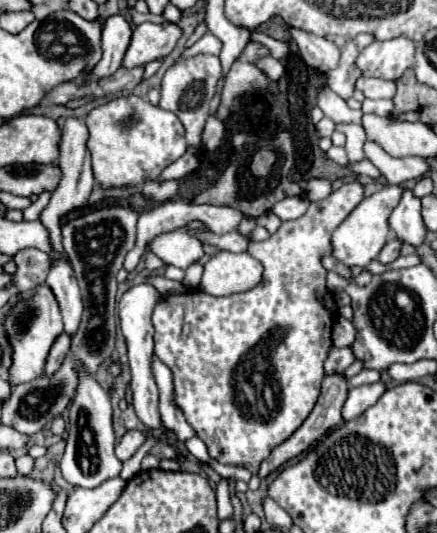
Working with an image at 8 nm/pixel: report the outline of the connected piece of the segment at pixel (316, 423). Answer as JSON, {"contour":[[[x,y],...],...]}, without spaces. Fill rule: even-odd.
{"contour":[[[332,374],[332,376],[326,376],[324,380],[322,380],[322,390],[320,390],[320,398],[318,398],[318,402],[316,402],[316,406],[314,406],[314,410],[310,412],[310,416],[304,420],[304,424],[288,438],[288,440],[284,440],[280,446],[276,446],[274,448],[274,452],[262,462],[262,466],[260,466],[260,472],[258,472],[258,476],[260,478],[266,478],[270,472],[274,472],[274,470],[278,470],[284,462],[288,462],[288,460],[292,460],[292,458],[296,458],[298,454],[302,454],[304,450],[308,450],[318,438],[322,438],[328,430],[332,430],[332,428],[336,428],[336,426],[340,426],[342,424],[342,416],[340,416],[340,406],[344,404],[344,398],[348,396],[348,382],[342,378],[342,374]]]}

